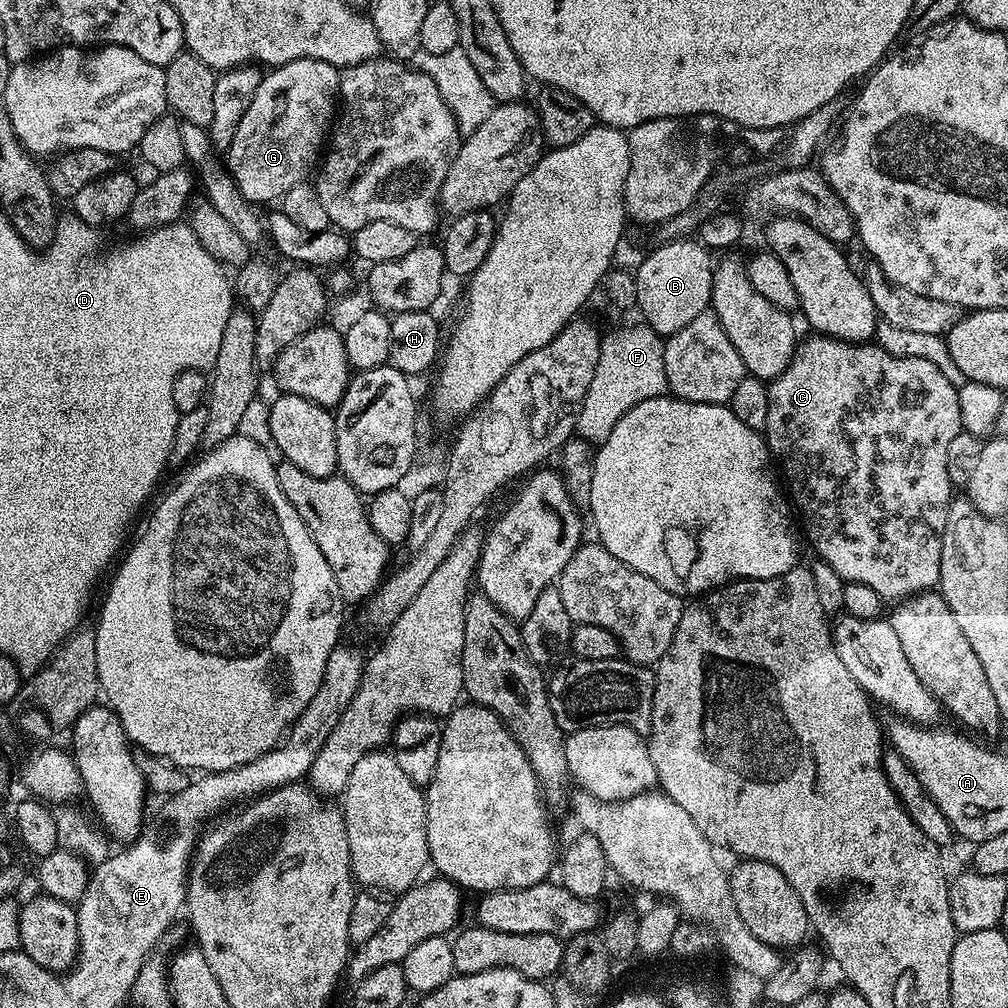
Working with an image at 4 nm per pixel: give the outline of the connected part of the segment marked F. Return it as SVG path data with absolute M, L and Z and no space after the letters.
M644 324L607 333L601 341L594 379L587 387L576 416L577 435L588 443L601 444L638 402L663 396L667 392L663 337Z

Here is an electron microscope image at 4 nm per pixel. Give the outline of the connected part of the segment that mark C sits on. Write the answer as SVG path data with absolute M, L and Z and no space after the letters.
M808 334L805 340L803 337L797 343L796 352L783 374L768 384L768 397L770 410L766 414L763 435L768 441L769 453L778 461L779 467L780 464L784 467L791 503L798 516L800 511L804 519L804 532L816 551L815 555L834 566L834 570L846 582L862 582L862 586L878 590L885 602L903 602L909 596L935 589L940 583L942 537L946 530L948 508L954 499L952 480L948 477L948 451L964 428L962 410L958 406L958 390L947 380L946 374L942 374L934 362L926 362L926 358L895 356L875 342L851 344L845 340L835 340L833 336Z

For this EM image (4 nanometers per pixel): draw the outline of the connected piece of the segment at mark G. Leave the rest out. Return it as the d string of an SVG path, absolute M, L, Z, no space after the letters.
M306 58L277 65L261 77L258 90L255 91L246 114L242 116L241 125L226 153L226 167L245 200L255 204L279 201L294 186L303 183L311 175L320 158L319 145L323 140L325 143L336 114L340 73L332 63Z

